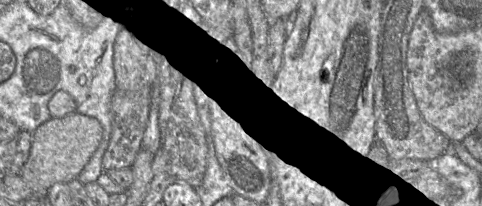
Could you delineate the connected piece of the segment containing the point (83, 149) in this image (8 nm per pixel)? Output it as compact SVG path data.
M78 112L62 118L50 118L34 132L29 157L20 175L34 186L49 189L55 183L68 183L78 177L101 143L100 122Z

